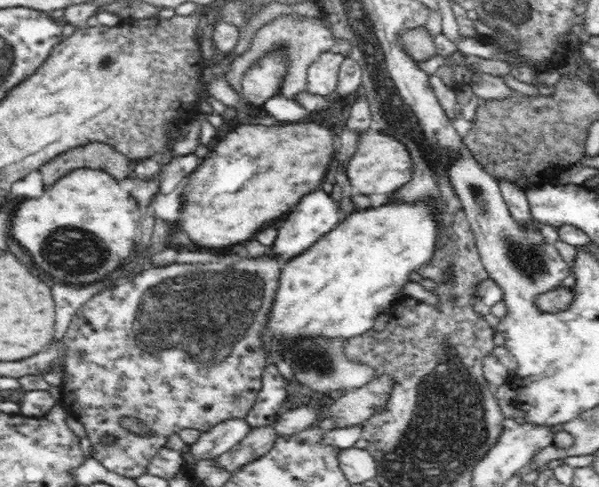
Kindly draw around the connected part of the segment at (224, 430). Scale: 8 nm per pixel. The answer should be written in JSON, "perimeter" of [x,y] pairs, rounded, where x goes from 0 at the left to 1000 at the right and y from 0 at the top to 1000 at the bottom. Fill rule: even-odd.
{"perimeter":[[[384,858],[361,871],[351,885],[337,887],[324,912],[324,932],[332,943],[362,943],[386,924],[419,887],[407,858]]]}

